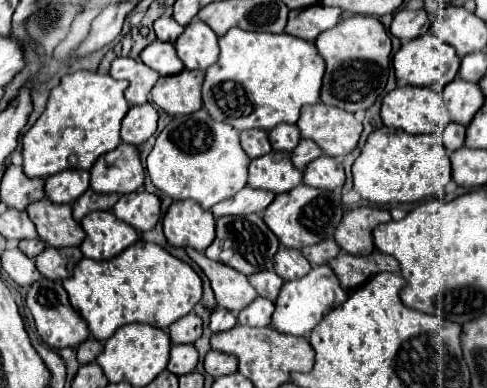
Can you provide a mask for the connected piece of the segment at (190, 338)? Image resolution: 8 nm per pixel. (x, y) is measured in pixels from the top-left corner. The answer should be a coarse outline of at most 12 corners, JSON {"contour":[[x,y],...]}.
{"contour":[[195,312],[169,326],[173,344],[193,344],[201,336]]}

